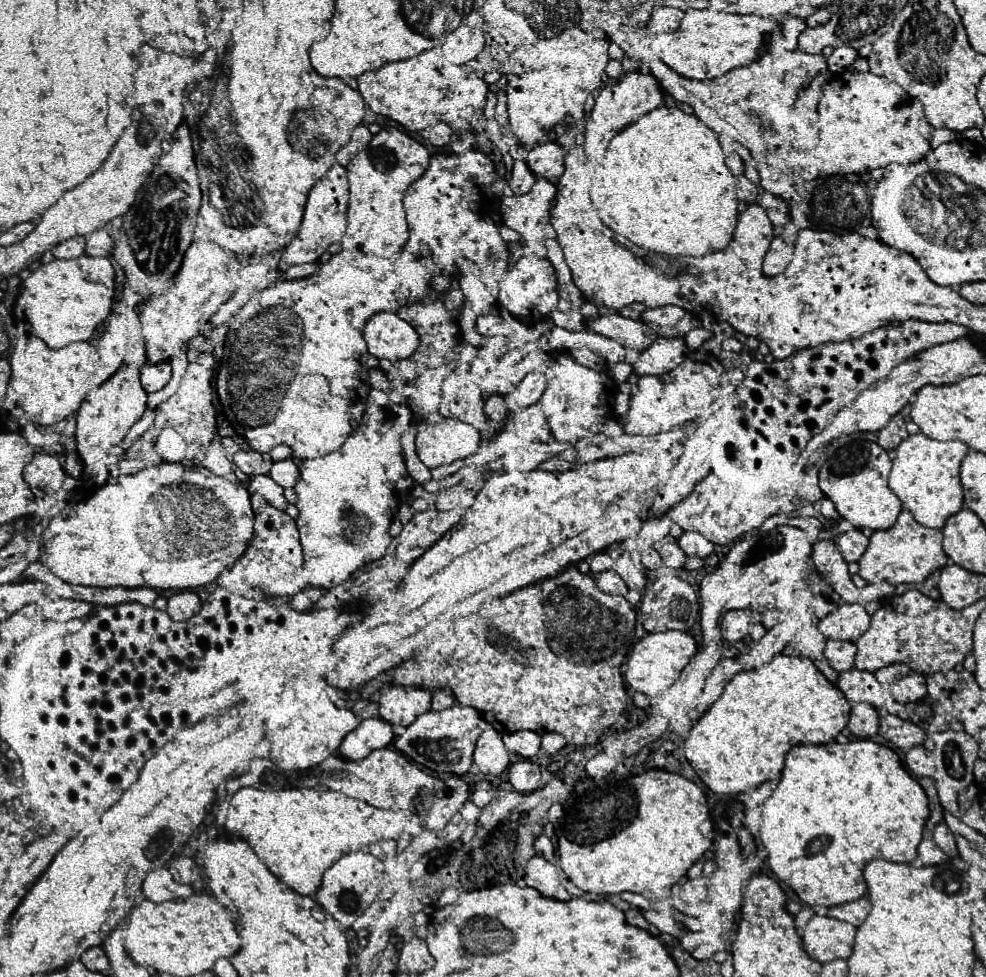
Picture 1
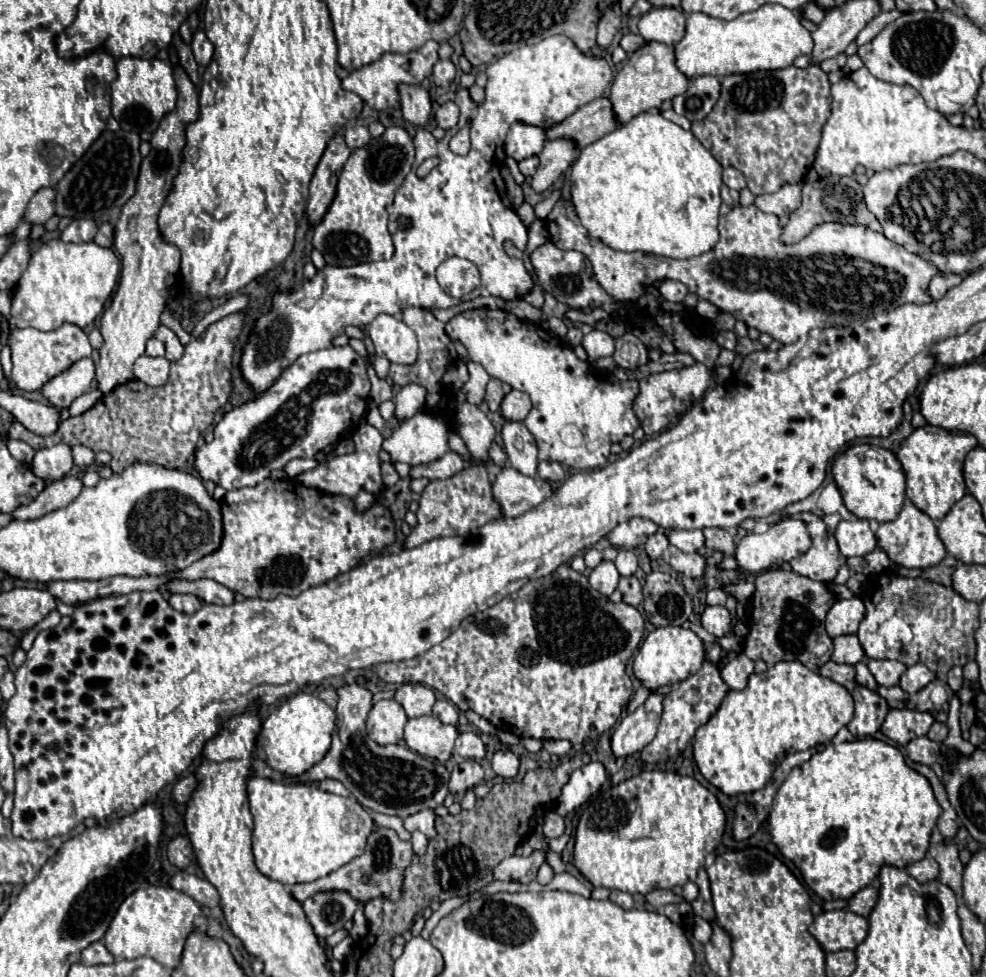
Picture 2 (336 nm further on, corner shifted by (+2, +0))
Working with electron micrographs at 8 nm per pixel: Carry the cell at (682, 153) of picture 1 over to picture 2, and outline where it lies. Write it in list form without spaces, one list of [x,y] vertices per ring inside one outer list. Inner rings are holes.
[[[640,113],[632,121],[620,125],[616,131],[604,135],[602,139],[594,141],[592,145],[580,149],[580,157],[572,165],[572,191],[574,191],[574,209],[578,213],[580,223],[588,229],[588,233],[612,249],[618,251],[644,251],[644,253],[654,253],[662,257],[672,257],[672,259],[688,259],[688,257],[698,257],[712,249],[718,241],[718,209],[720,209],[720,187],[722,187],[722,165],[712,157],[712,153],[690,133],[678,127],[676,123],[664,119],[660,113]]]

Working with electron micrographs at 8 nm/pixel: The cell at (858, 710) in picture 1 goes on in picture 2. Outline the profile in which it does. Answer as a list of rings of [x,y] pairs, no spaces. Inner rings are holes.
[[[856,685],[856,689],[852,691],[852,697],[856,703],[856,711],[852,721],[848,723],[848,729],[852,735],[860,739],[870,737],[882,727],[888,715],[888,703],[876,691],[870,691],[868,687],[862,687],[862,685]]]

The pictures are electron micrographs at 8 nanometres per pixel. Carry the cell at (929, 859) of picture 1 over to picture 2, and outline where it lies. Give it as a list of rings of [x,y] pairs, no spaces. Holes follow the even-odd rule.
[[[924,857],[922,861],[916,861],[908,867],[908,873],[920,881],[920,883],[928,883],[938,879],[938,863],[932,857]]]

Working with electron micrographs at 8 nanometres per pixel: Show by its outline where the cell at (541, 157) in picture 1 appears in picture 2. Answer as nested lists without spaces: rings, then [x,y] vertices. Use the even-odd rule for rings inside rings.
[[[598,97],[596,101],[590,101],[588,105],[582,105],[572,117],[564,119],[562,123],[550,127],[546,135],[550,139],[568,137],[578,143],[578,147],[586,147],[606,133],[612,133],[618,129],[618,119],[612,109],[612,103],[608,97]]]

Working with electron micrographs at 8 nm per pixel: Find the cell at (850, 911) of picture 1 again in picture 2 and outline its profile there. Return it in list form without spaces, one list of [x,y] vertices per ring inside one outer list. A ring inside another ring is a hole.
[[[864,887],[860,893],[856,893],[852,899],[848,899],[848,911],[856,913],[856,915],[862,915],[862,917],[868,917],[870,911],[874,909],[878,901],[878,889],[876,887]]]

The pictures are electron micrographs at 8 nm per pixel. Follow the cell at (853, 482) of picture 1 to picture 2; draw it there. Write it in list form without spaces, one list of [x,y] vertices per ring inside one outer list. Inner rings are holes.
[[[870,445],[848,447],[832,465],[834,481],[842,493],[848,511],[852,511],[856,517],[876,519],[880,523],[894,521],[904,503],[904,491],[906,491],[904,469],[892,451],[874,447],[878,457],[866,457],[866,449],[870,449]]]

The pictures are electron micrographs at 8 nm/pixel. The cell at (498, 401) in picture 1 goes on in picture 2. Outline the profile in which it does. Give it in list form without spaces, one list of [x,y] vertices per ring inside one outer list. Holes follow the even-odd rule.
[[[494,377],[488,381],[488,387],[486,387],[486,403],[488,403],[490,411],[496,413],[500,409],[500,403],[502,403],[502,399],[504,399],[504,395],[508,391],[510,391],[510,385],[504,383],[504,381],[494,379]]]

